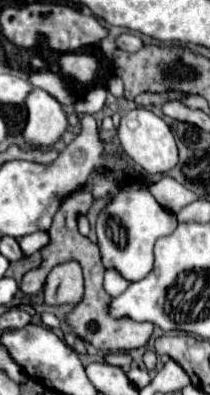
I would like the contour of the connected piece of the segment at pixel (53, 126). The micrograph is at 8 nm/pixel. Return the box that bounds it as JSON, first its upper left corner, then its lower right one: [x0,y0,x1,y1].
[23,88,67,146]

